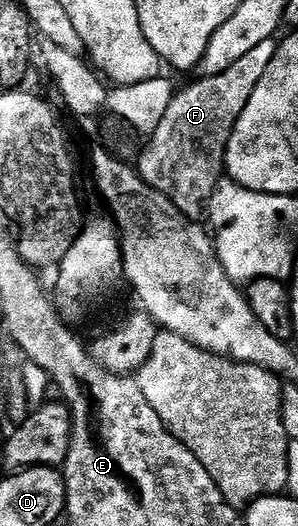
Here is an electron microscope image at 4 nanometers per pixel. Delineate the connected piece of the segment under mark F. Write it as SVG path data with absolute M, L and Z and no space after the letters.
M276 38L263 41L263 45L235 61L231 69L223 69L218 75L197 77L190 87L182 91L180 88L174 94L163 121L153 135L148 136L146 143L149 144L142 149L135 170L143 182L166 195L188 219L197 221L206 214L208 201L223 178L225 150L231 133L243 109L247 109L251 93L255 93L259 77L267 73L267 65L271 65L278 46Z

